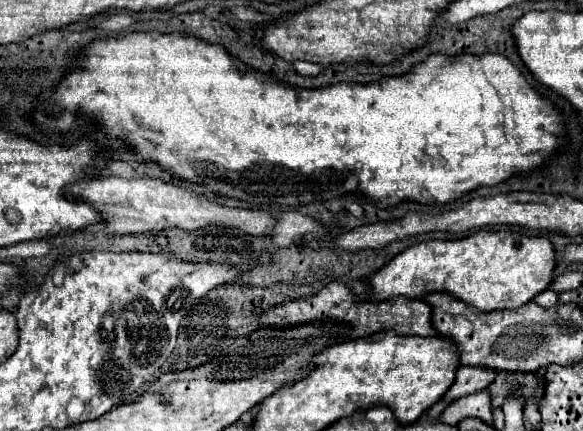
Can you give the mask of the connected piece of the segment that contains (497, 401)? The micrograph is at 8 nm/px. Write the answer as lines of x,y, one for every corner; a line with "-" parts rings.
496,371
496,379
486,387
492,399
492,409
502,407
510,395
524,397
528,403
530,399
536,401
536,405
544,397
544,387
540,383
538,373
524,373
524,371

